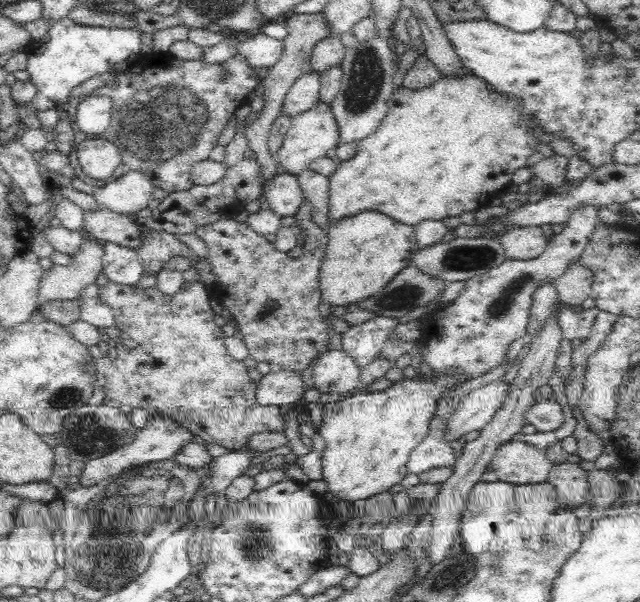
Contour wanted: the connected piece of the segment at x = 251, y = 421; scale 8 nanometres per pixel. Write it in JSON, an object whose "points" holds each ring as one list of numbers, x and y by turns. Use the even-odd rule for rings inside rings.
{"points":[[110,282,99,290,99,297,113,309,115,325,121,330,121,336,116,339,117,357,112,359,104,353,103,357,95,359,97,380,94,385,103,390,103,405,119,410,130,406,146,410,151,419,173,419,206,444,217,444,228,451,245,448,254,435,284,432,282,408,258,405,256,383,249,377,248,368,243,361,227,353,223,343,225,336,221,327,213,323,215,313,202,282,184,283,173,296,163,296,156,288,136,291,135,286],[123,340,133,340,135,345,127,347]]}

